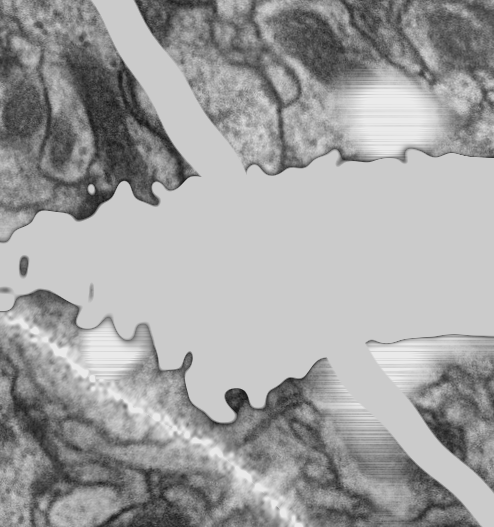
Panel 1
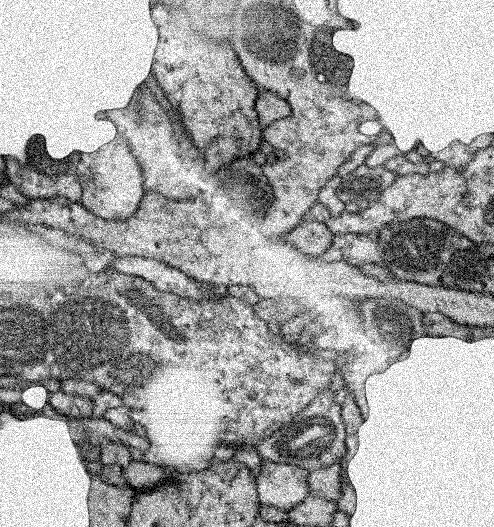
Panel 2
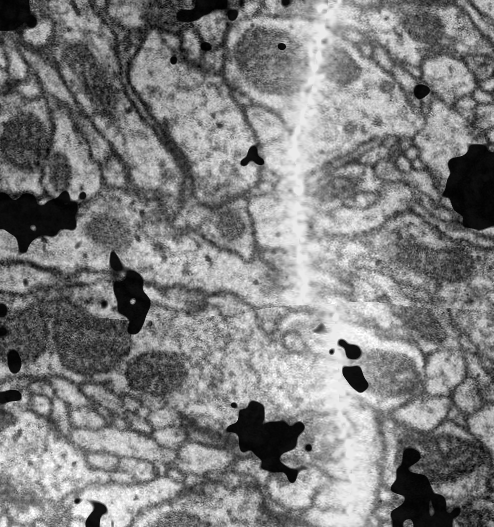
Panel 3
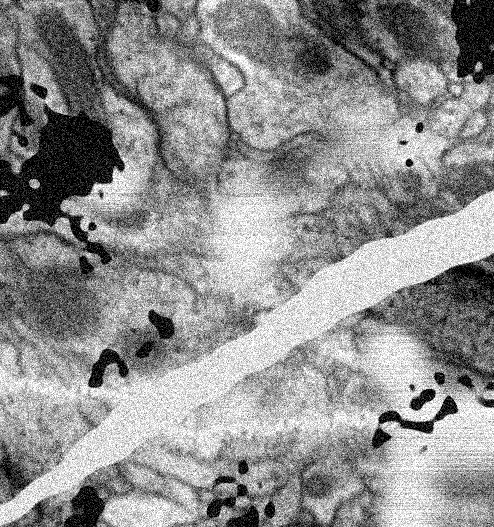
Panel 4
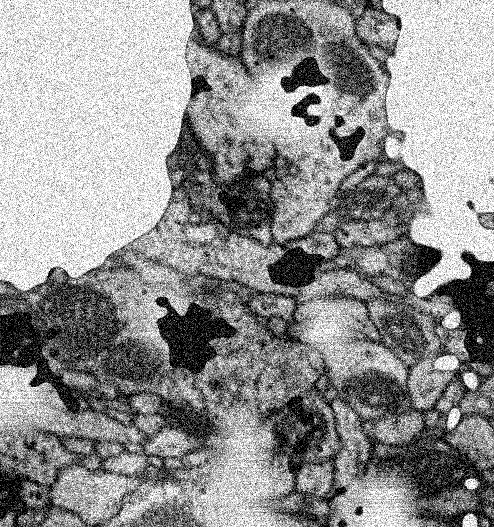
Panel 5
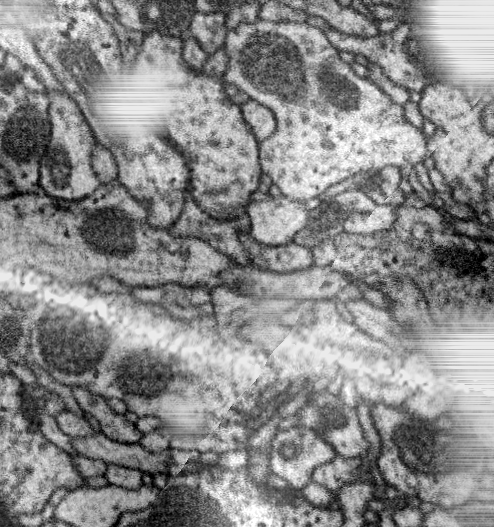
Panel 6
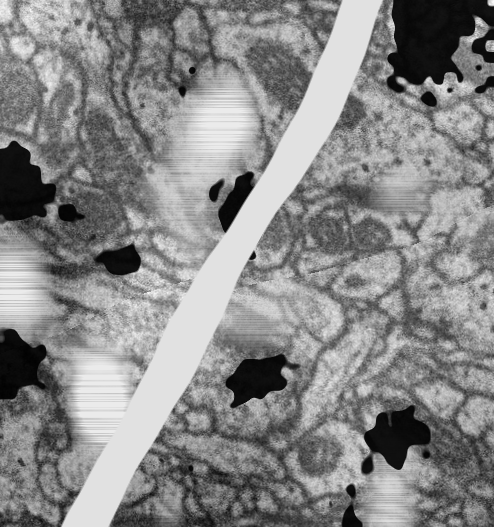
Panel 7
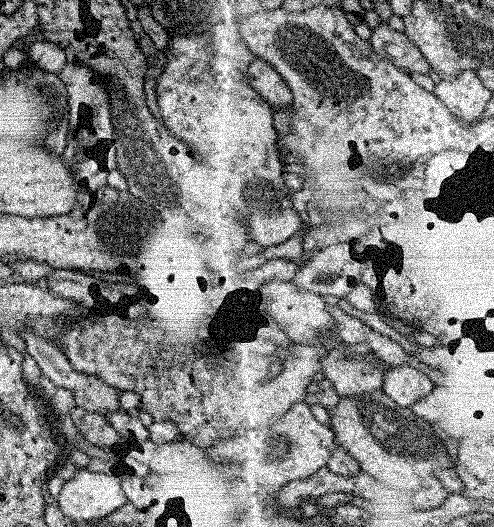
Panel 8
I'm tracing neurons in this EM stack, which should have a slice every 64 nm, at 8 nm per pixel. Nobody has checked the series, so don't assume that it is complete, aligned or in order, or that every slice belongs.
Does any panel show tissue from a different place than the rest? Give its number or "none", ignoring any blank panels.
none

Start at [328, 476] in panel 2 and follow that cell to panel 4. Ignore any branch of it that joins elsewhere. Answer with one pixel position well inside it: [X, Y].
[367, 509]

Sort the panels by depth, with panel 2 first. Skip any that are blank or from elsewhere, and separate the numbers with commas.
2, 5, 3, 6, 4, 1, 8, 7

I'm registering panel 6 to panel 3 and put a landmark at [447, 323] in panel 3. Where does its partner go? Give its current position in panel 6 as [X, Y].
[428, 319]

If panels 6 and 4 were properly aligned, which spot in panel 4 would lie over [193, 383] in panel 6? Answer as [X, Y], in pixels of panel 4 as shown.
[190, 357]

